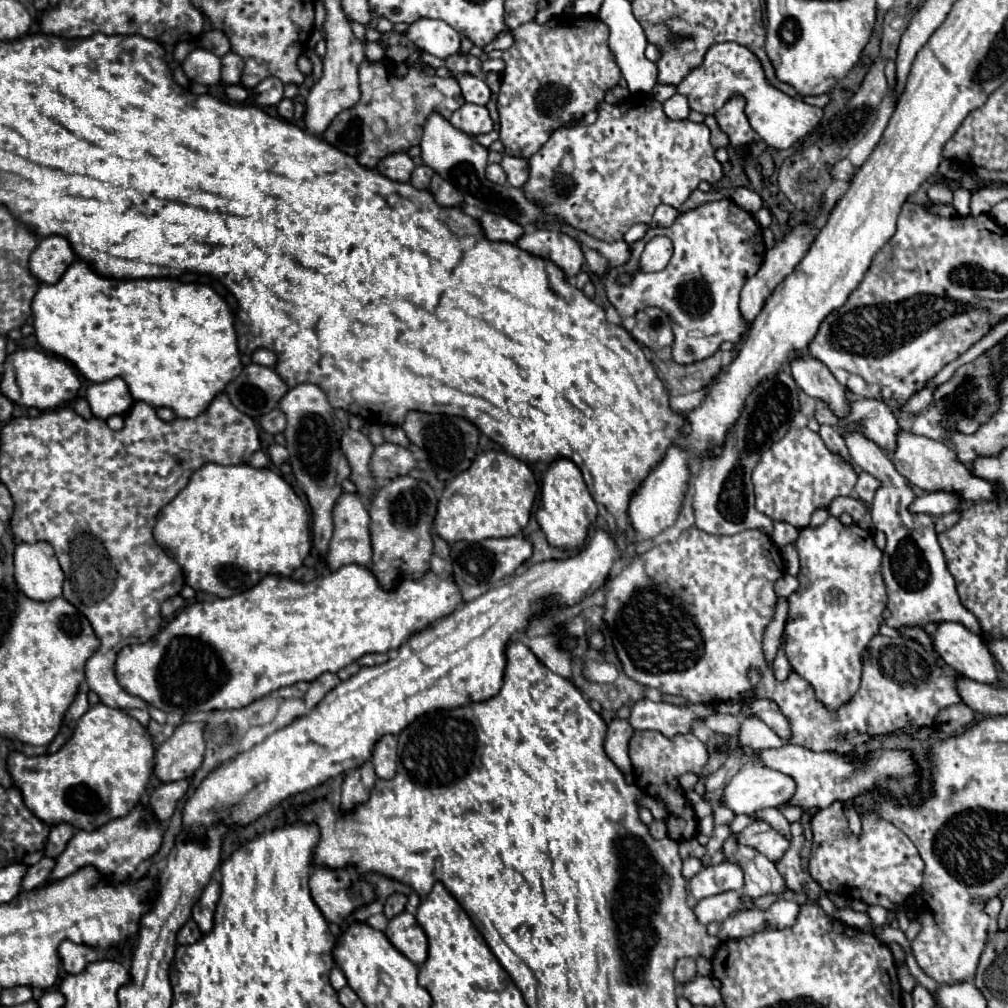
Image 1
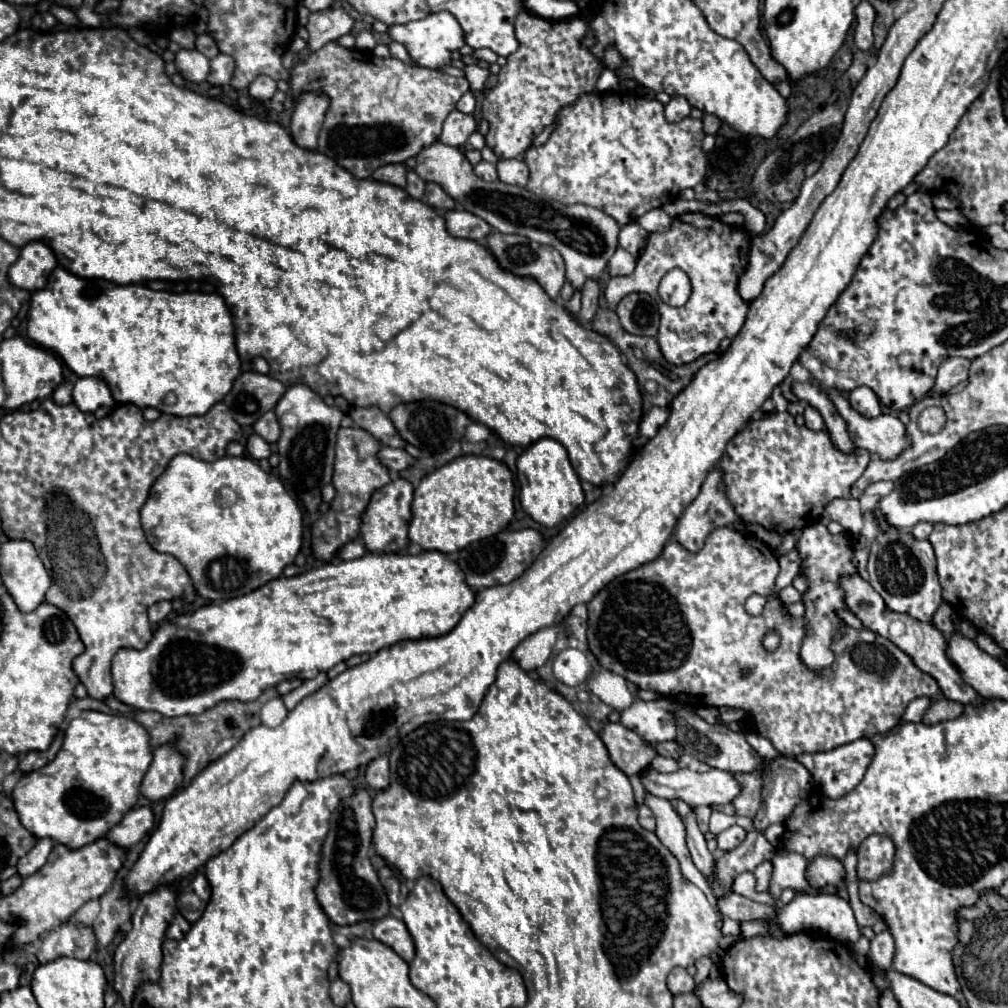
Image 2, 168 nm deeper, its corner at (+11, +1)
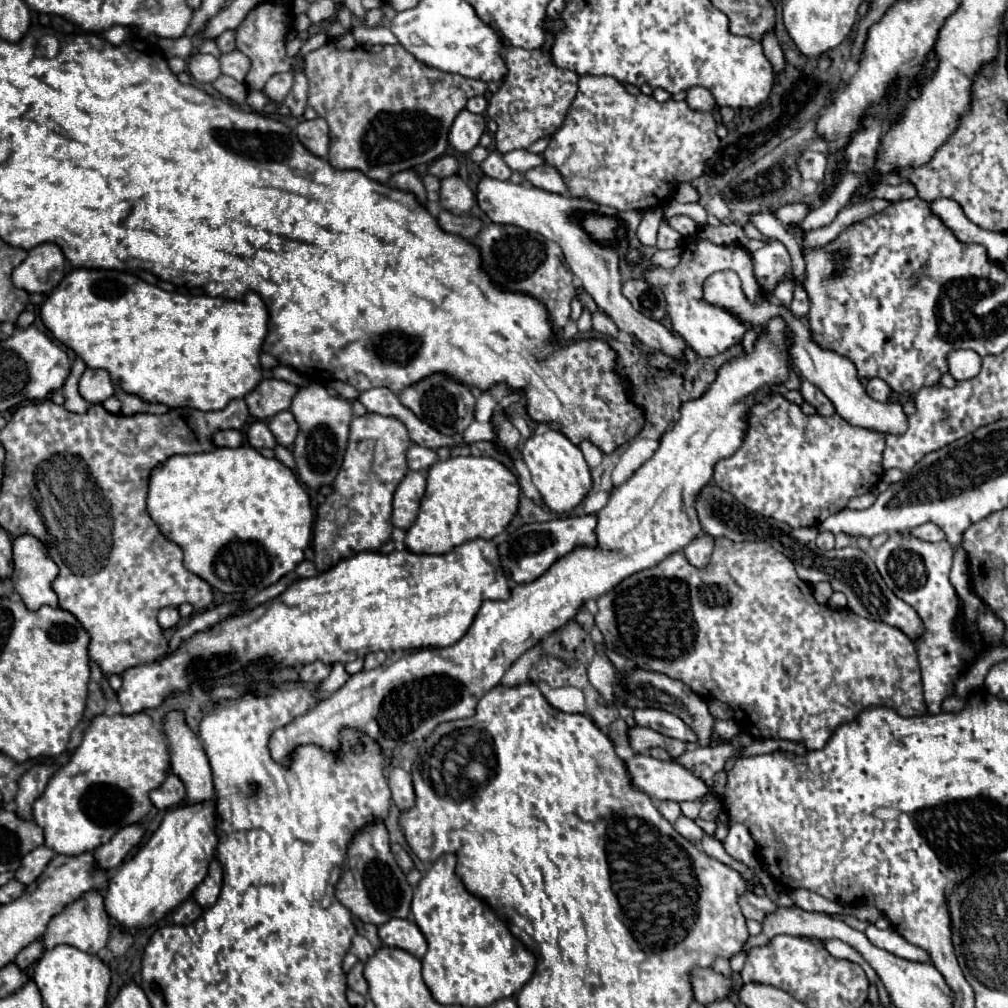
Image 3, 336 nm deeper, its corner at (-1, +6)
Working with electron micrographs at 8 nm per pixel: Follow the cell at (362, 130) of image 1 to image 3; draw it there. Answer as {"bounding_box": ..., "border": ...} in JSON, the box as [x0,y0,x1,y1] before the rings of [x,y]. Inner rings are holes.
{"bounding_box":[303,7,487,183],"border":[[[347,7],[339,9],[339,23],[347,29],[341,37],[331,37],[323,47],[305,55],[303,73],[309,81],[307,103],[329,123],[329,163],[335,169],[357,169],[369,179],[387,183],[397,171],[417,167],[421,163],[431,163],[441,157],[447,149],[449,129],[461,109],[465,109],[469,93],[471,97],[483,95],[487,83],[471,81],[469,77],[459,77],[457,73],[439,73],[439,69],[427,69],[419,65],[403,45],[385,45],[381,53],[369,53],[353,39],[351,11]]]}

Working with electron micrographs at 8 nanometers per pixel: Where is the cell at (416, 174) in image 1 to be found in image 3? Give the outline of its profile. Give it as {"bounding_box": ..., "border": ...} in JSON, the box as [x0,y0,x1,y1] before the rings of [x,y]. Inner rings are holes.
{"bounding_box":[423,175,439,201],"border":[[[425,175],[423,185],[427,189],[427,201],[437,201],[439,199],[439,179],[435,175]]]}

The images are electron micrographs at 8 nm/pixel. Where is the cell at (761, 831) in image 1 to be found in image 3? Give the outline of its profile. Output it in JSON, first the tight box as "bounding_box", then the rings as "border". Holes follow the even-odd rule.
{"bounding_box":[723,823,759,869],"border":[[[731,823],[729,825],[729,835],[725,837],[723,847],[731,857],[735,857],[737,861],[745,863],[751,869],[759,863],[757,845],[755,845],[749,829],[743,823]]]}

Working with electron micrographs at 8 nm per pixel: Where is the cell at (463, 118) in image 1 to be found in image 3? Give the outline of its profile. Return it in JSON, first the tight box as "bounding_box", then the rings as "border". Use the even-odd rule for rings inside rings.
{"bounding_box":[449,109,485,153],"border":[[[463,109],[449,131],[449,145],[461,153],[469,153],[477,143],[479,137],[485,131],[485,119],[483,115],[475,115],[467,109]]]}

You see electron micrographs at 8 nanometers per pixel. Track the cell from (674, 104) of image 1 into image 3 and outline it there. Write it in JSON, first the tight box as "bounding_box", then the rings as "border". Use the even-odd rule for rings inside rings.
{"bounding_box":[687,87,715,111],"border":[[[691,87],[687,91],[687,105],[689,109],[697,109],[697,111],[711,111],[715,101],[705,87]]]}

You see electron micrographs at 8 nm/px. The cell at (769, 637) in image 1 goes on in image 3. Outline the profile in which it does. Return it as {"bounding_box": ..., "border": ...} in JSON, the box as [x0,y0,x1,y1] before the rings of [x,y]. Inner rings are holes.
{"bounding_box":[695,485,923,641],"border":[[[707,485],[699,493],[695,507],[697,507],[699,521],[701,521],[701,527],[705,529],[705,533],[709,533],[713,537],[727,537],[733,541],[765,541],[765,543],[773,545],[779,553],[783,553],[787,559],[793,561],[795,571],[803,581],[807,581],[811,585],[815,585],[819,581],[829,581],[835,591],[845,593],[849,599],[847,607],[851,607],[851,611],[857,613],[859,617],[865,617],[871,621],[883,621],[891,627],[897,627],[911,641],[917,641],[923,635],[923,623],[919,621],[919,615],[915,613],[915,609],[911,609],[911,605],[907,605],[905,601],[895,597],[895,593],[891,593],[891,589],[881,579],[869,553],[861,551],[857,545],[849,545],[845,549],[823,551],[815,545],[813,527],[793,529],[787,523],[779,523],[771,517],[763,517],[755,511],[749,511],[743,503],[735,501],[735,497],[731,497],[731,493],[719,489],[715,485]]]}

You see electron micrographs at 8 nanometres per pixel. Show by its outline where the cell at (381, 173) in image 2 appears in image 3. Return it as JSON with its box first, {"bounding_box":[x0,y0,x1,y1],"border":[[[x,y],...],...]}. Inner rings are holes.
{"bounding_box":[389,169,427,203],"border":[[[405,169],[403,173],[395,173],[395,175],[391,177],[389,185],[395,187],[395,189],[401,189],[401,191],[411,191],[411,193],[415,193],[421,203],[427,201],[427,199],[425,199],[425,187],[423,187],[419,175],[415,173],[415,169]]]}

